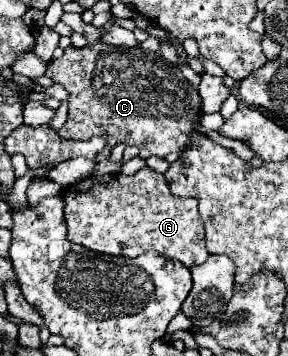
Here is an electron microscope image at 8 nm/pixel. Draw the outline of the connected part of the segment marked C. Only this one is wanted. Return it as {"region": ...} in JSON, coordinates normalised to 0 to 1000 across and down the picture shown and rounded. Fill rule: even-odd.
{"region":[[[351,118],[302,124],[288,135],[240,129],[205,169],[170,174],[156,202],[184,230],[205,230],[240,258],[240,337],[205,371],[219,393],[316,393],[323,382],[372,382],[365,416],[337,433],[330,449],[378,444],[392,410],[427,399],[441,410],[503,410],[531,438],[573,444],[587,427],[628,427],[663,416],[663,376],[698,371],[684,331],[698,320],[698,270],[656,236],[656,225],[552,152],[510,146],[490,129],[469,135],[406,135]]]}

